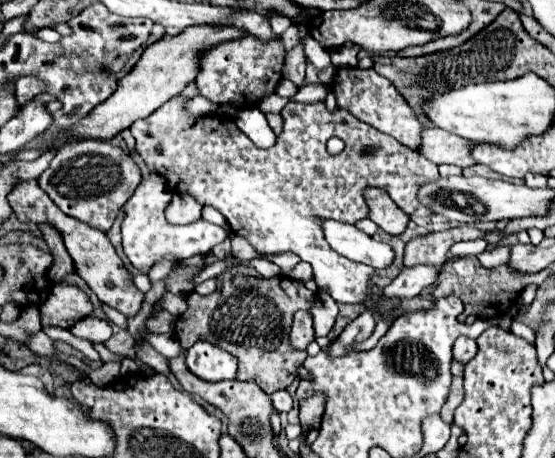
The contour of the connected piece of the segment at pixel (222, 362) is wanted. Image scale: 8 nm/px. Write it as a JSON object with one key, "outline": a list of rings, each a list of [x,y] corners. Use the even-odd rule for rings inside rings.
{"outline":[[[200,340],[186,352],[188,370],[206,382],[232,380],[238,372],[238,358],[212,342]]]}

